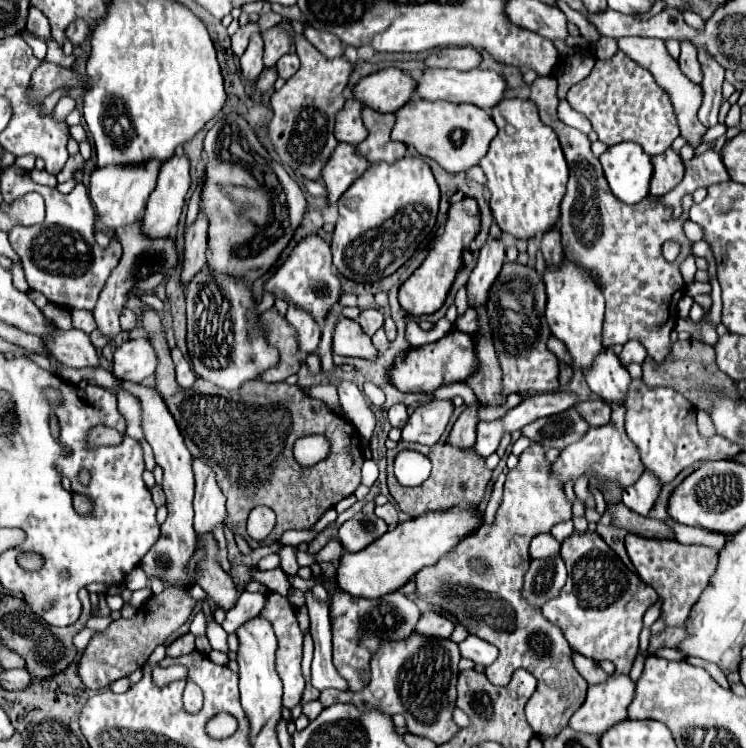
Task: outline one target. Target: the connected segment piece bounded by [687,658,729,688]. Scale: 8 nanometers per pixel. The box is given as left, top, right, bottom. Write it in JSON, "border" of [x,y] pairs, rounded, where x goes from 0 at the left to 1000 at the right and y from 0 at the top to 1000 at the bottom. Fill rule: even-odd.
{"border":[[[921,880],[921,885],[924,885],[924,888],[929,888],[929,890],[940,890],[940,893],[945,893],[945,896],[953,901],[953,906],[956,906],[958,912],[964,912],[969,920],[977,920],[975,904],[969,904],[969,901],[966,901],[966,896],[964,896],[958,888],[945,885],[945,882],[937,882],[937,880]]]}

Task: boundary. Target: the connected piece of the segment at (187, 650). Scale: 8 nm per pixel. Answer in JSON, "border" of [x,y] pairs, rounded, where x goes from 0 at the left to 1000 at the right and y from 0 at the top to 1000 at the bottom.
{"border":[[[253,845],[248,850],[240,850],[232,861],[224,864],[224,880],[248,877],[248,874],[256,874],[259,869],[261,869],[261,850]]]}

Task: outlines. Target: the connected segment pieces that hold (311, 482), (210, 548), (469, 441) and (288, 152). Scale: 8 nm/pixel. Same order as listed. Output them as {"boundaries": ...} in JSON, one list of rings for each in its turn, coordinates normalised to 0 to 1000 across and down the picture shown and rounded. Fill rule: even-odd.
{"boundaries":[[[[192,414],[189,428],[192,428],[194,441],[200,444],[200,452],[208,463],[210,473],[213,473],[213,489],[208,497],[208,503],[210,503],[208,519],[213,519],[213,524],[218,527],[218,532],[224,537],[224,545],[235,556],[237,570],[248,586],[253,604],[261,612],[269,612],[275,620],[280,620],[286,626],[286,631],[291,634],[294,652],[304,666],[304,690],[302,690],[304,706],[323,714],[339,733],[361,730],[361,727],[371,725],[377,719],[377,714],[385,709],[420,706],[422,698],[441,679],[446,679],[452,671],[457,671],[460,666],[465,666],[476,658],[476,652],[484,647],[487,610],[481,607],[481,602],[484,602],[481,580],[468,561],[460,564],[460,559],[444,548],[438,553],[438,543],[430,535],[414,532],[409,527],[409,519],[387,516],[385,511],[358,513],[350,508],[336,508],[336,511],[326,513],[320,524],[307,524],[307,521],[296,521],[288,513],[267,505],[267,516],[248,521],[235,511],[235,492],[232,492],[232,481],[227,476],[227,463],[218,452],[218,436],[216,436],[213,420],[205,414]],[[414,580],[436,580],[444,588],[444,607],[436,615],[430,615],[428,620],[422,620],[417,626],[406,626],[393,612],[393,591],[398,586],[414,583]],[[350,674],[361,676],[371,687],[371,701],[369,701],[366,711],[353,725],[345,725],[331,714],[331,690],[342,676],[350,676]]],[[[264,717],[264,733],[275,735],[272,749],[267,749],[267,783],[283,794],[291,810],[307,816],[318,805],[318,789],[310,770],[296,759],[291,749],[291,722],[288,717]]],[[[639,535],[637,543],[626,543],[621,548],[621,553],[613,559],[602,586],[599,586],[599,594],[607,594],[607,596],[615,596],[615,599],[631,599],[637,594],[637,578],[639,578],[639,567],[642,567],[642,551],[645,540]]],[[[403,45],[395,48],[395,64],[398,75],[403,78],[403,91],[382,110],[377,120],[369,120],[363,128],[363,142],[369,152],[361,163],[361,182],[377,217],[387,222],[395,235],[428,241],[436,217],[452,195],[452,187],[446,182],[446,166],[449,152],[462,139],[460,120],[468,110],[473,88],[462,75],[436,78]]]]}

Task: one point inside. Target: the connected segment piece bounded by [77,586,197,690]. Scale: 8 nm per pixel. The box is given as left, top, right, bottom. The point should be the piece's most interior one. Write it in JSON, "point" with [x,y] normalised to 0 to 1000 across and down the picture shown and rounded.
{"point":[170,860]}

